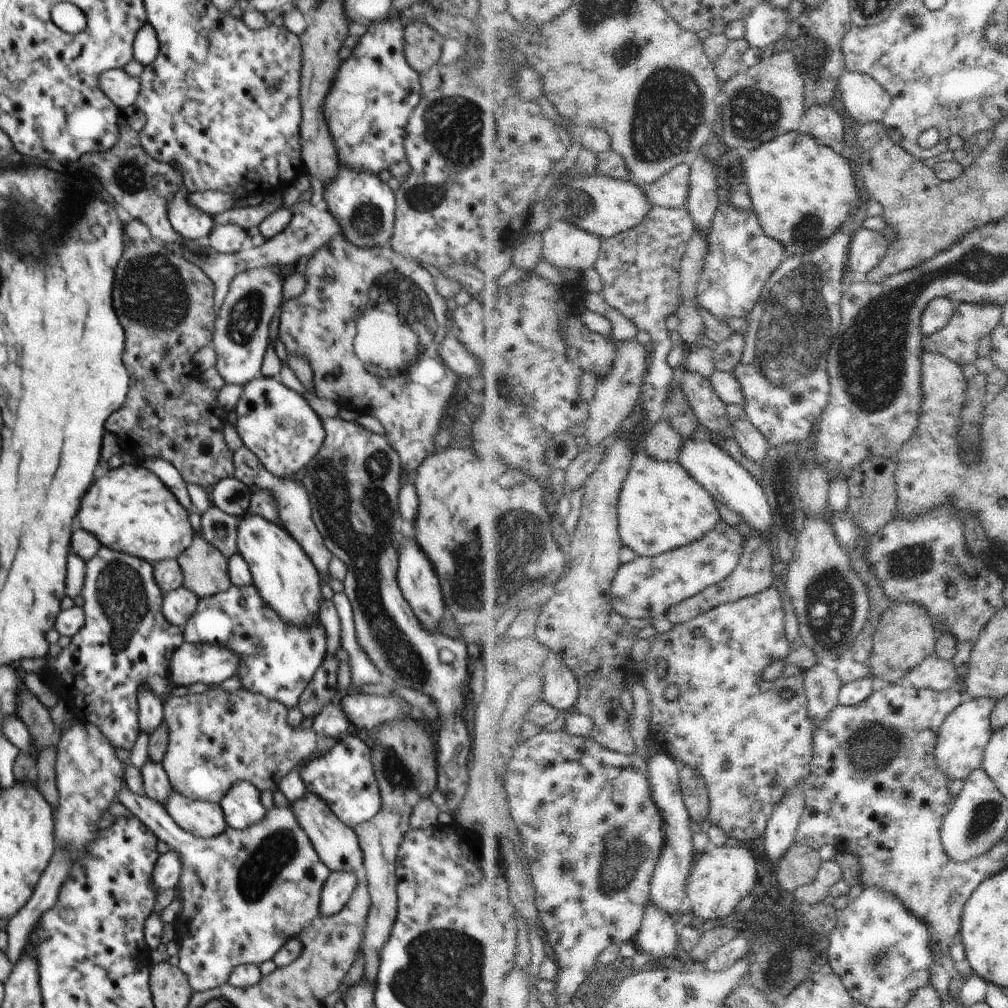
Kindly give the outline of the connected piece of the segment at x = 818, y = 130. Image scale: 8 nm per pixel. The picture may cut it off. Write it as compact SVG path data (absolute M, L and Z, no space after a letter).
M814 106L807 110L810 134L814 135L823 145L838 146L844 143L844 118L830 106Z

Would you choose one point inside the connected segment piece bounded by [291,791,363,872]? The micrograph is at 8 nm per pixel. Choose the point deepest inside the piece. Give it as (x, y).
(336, 844)

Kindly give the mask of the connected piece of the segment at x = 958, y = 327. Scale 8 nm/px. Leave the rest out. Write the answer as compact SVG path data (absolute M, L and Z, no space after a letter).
M961 302L957 305L956 312L950 318L950 322L940 332L925 338L925 350L934 352L934 354L942 354L942 356L948 357L948 360L955 361L960 366L964 366L964 364L974 365L979 357L979 341L984 336L990 335L992 330L999 325L1002 314L1003 310L1000 306L994 306L993 304L980 306L980 304Z

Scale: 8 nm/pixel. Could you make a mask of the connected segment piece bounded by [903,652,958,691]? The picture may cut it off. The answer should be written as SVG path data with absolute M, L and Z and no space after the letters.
M933 652L903 682L918 688L928 687L943 691L954 684L958 676L956 669L953 660L944 660Z

